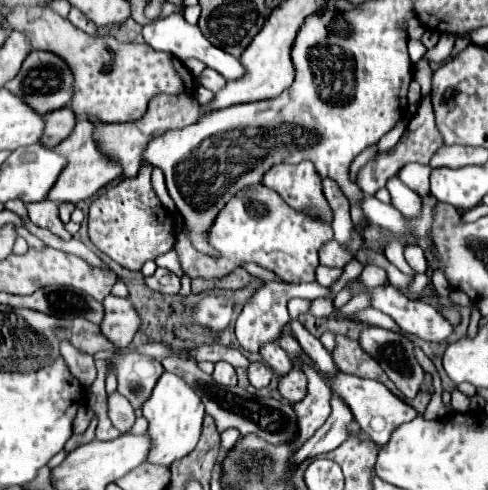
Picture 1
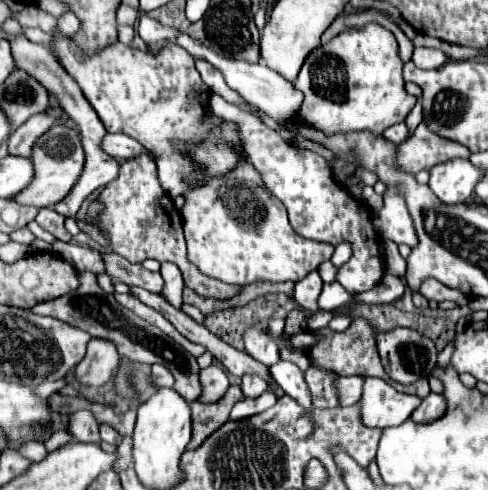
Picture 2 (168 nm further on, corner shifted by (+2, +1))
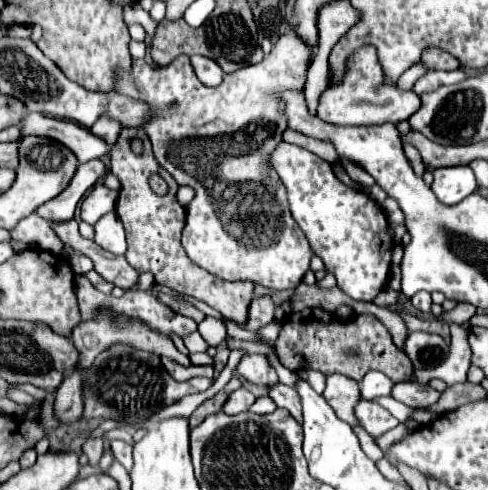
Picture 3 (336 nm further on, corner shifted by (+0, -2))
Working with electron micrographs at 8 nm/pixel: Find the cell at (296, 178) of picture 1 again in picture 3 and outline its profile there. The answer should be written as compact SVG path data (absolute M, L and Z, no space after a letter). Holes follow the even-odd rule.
M280 142L270 156L270 164L278 172L282 184L286 186L292 218L308 238L314 254L324 260L326 270L336 276L338 286L354 300L374 300L378 292L388 284L390 274L392 238L388 236L388 220L384 210L376 202L372 202L364 192L354 190L340 182L332 166L306 148Z

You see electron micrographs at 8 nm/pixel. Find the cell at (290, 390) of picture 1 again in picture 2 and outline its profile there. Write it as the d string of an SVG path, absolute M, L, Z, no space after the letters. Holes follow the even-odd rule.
M310 367L306 371L306 383L314 397L316 409L334 409L338 407L338 393L334 389L334 373Z

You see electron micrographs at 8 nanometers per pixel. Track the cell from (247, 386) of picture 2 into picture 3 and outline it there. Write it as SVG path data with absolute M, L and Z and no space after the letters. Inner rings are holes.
M238 388L236 392L230 394L228 402L224 404L224 412L226 414L240 414L244 410L248 410L248 406L252 406L256 400L256 396L252 392L248 392L246 388Z

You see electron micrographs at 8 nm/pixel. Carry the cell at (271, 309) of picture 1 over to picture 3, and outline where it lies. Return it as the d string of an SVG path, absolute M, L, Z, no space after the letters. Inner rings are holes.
M246 354L238 364L238 372L256 386L272 386L278 382L276 370L262 354Z

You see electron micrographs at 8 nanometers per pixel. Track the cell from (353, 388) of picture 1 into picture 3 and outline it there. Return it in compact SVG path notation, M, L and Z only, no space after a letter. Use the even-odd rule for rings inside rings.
M394 384L390 396L410 408L428 408L438 402L440 392L428 384Z

